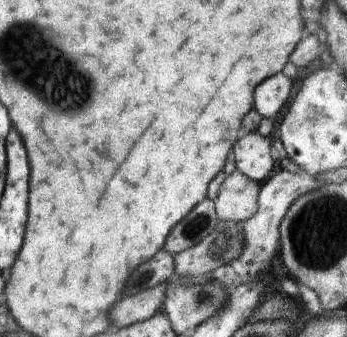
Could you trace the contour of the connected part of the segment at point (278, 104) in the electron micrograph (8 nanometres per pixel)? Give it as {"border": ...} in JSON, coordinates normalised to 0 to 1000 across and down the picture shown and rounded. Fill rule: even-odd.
{"border":[[[818,217],[778,226],[735,267],[735,320],[755,350],[793,353],[839,279],[841,237]]]}

